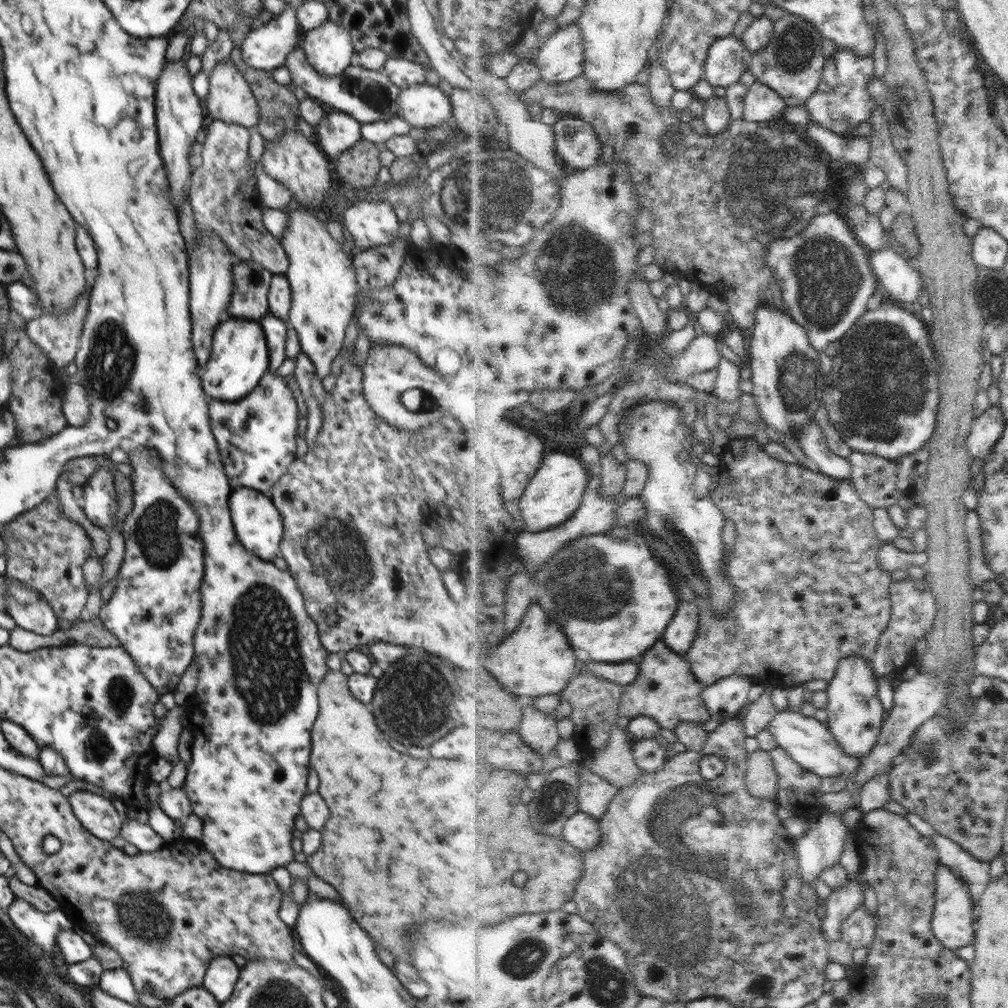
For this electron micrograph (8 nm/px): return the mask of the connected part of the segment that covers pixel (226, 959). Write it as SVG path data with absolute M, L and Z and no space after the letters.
M230 956L214 957L206 971L202 987L213 994L218 1003L223 1004L230 999L235 984L238 982L239 972L240 968Z

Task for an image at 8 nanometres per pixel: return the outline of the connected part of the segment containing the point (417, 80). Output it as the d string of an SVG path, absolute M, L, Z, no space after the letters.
M388 56L381 72L402 89L424 84L430 66L421 65L406 59Z

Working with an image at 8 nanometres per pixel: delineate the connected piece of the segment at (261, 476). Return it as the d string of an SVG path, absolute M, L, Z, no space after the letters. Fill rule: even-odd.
M267 372L258 387L240 401L208 400L210 430L218 443L218 454L232 490L248 487L270 495L271 488L290 470L296 457L298 407L288 382Z

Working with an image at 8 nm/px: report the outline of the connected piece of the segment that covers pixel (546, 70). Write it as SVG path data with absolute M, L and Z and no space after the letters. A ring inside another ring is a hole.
M578 22L560 27L546 39L536 61L550 84L570 82L585 74L586 41Z

